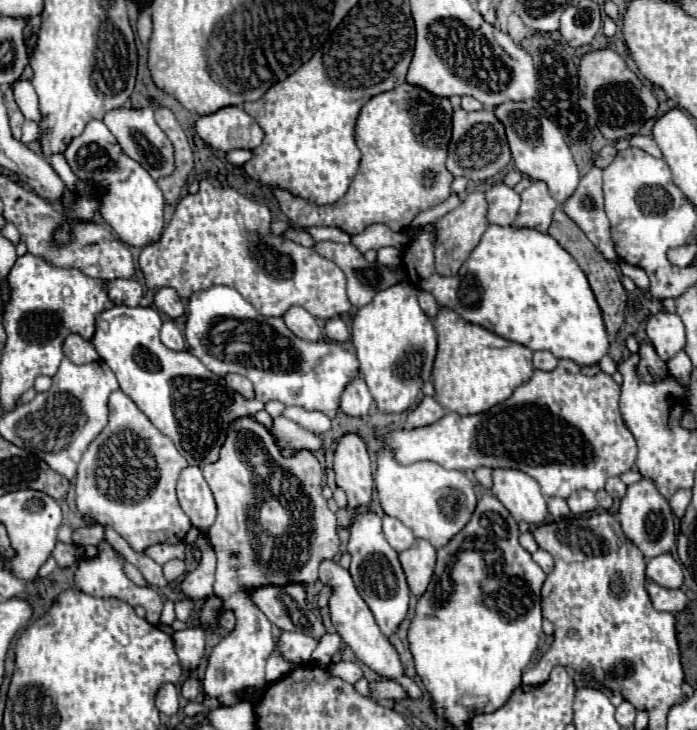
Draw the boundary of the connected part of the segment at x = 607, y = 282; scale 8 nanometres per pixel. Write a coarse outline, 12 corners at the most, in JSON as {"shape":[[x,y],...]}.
{"shape":[[562,209],[548,233],[578,261],[602,309],[608,335],[624,325],[628,293]]}

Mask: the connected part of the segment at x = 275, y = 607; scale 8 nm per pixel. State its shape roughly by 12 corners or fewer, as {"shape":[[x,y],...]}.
{"shape":[[306,587],[250,589],[252,603],[282,631],[322,639]]}

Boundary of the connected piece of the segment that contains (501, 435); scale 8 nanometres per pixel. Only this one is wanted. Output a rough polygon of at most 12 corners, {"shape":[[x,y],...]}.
{"shape":[[574,361],[390,431],[402,465],[518,469],[546,499],[634,467],[620,385]]}

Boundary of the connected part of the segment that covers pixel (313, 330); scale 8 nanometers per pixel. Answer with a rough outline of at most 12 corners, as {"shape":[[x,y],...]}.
{"shape":[[304,307],[288,309],[286,327],[300,339],[322,339]]}

